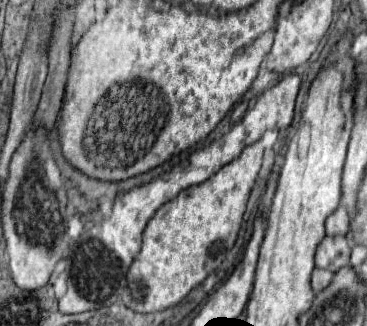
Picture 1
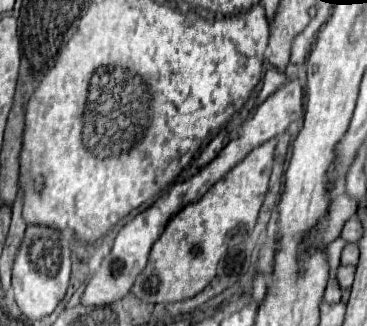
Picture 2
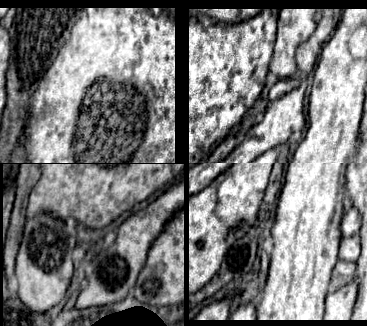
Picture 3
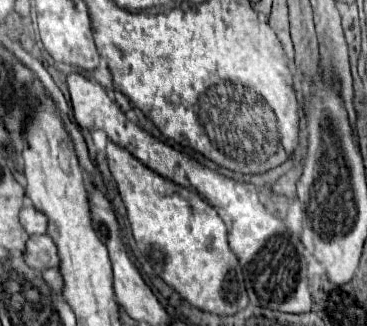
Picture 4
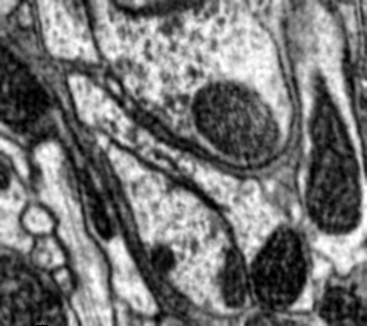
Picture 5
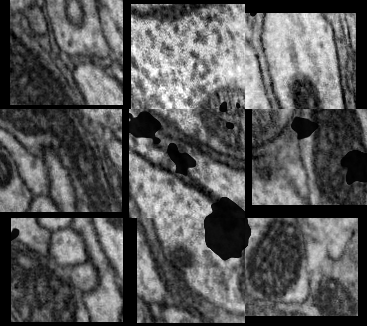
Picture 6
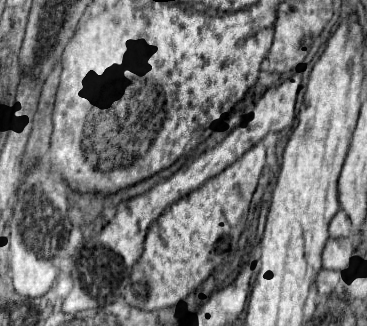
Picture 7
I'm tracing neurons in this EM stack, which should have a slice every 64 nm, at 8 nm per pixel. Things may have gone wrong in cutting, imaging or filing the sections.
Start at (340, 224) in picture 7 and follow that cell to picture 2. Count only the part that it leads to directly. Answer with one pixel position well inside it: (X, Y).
(352, 230)

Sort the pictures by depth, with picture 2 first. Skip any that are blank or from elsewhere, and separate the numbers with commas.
2, 3, 7, 1, 4, 5, 6

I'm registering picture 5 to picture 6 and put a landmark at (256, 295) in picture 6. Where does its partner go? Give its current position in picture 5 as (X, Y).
(266, 305)

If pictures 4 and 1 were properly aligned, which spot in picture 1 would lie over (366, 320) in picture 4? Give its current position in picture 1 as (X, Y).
(0, 320)

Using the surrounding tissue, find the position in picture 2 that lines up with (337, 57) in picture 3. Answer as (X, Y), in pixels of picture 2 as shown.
(332, 49)

